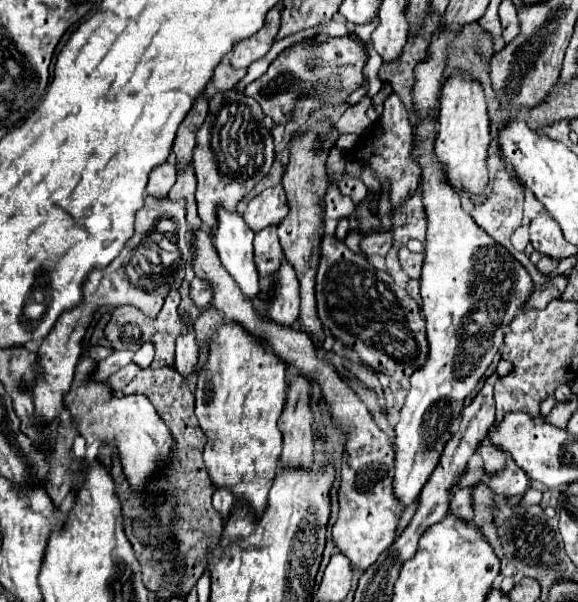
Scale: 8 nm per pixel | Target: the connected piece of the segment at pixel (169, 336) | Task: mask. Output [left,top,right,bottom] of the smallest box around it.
[104,289,186,369]

